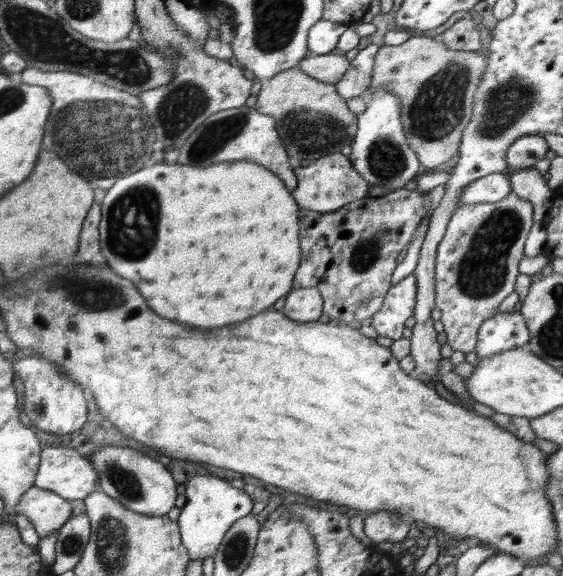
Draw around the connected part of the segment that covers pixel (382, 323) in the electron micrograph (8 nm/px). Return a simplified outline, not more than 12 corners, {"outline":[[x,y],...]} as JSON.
{"outline":[[413,274],[391,286],[368,321],[380,337],[397,341],[416,308]]}

